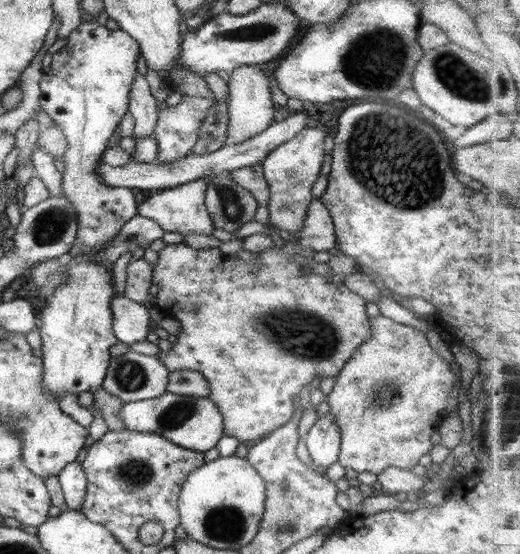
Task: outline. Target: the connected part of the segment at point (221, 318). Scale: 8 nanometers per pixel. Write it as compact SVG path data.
M318 198L308 203L300 232L293 237L297 243L273 245L256 253L254 263L228 257L216 247L195 250L183 242L156 245L156 264L151 276L153 305L179 323L176 346L166 353L158 352L156 358L169 372L194 370L204 377L210 390L208 398L216 404L223 419L223 435L239 441L266 437L287 424L294 409L292 397L314 376L336 377L356 347L370 337L364 299L325 275L311 272L302 275L300 266L293 261L294 254L300 255L302 248L316 253L335 247L332 219Z

